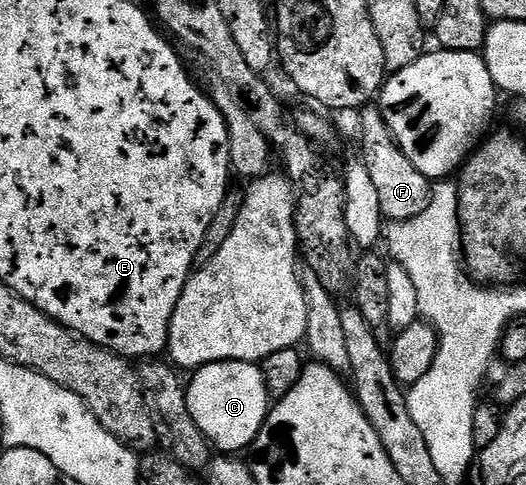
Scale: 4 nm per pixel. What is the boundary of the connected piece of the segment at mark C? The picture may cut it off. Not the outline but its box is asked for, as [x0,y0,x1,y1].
[187,361,270,453]

